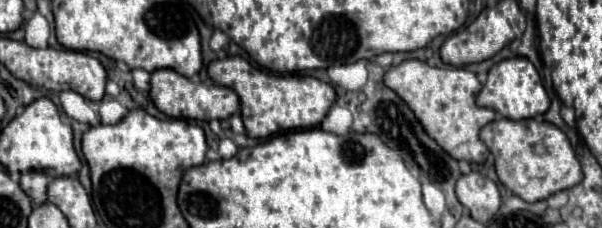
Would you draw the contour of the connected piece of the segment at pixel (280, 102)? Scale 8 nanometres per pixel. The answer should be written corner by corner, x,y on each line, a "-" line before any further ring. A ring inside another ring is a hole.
241,56
215,60
209,64
209,76
227,88
233,88
241,98
241,118
251,138
267,138
283,130
311,128
323,122
329,108
335,104
335,88
313,76
279,76
255,68

